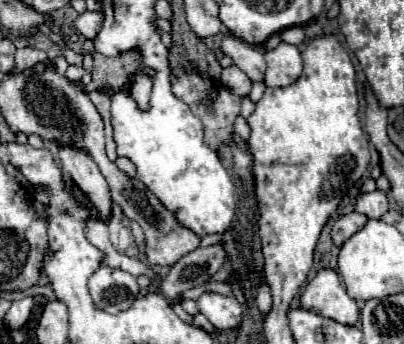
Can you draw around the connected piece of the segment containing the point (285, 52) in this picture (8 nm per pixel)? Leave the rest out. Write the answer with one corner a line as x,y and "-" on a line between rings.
281,42
275,50
265,52
267,72
265,72
265,84
267,86
291,86
303,70
301,64
301,52
297,46

